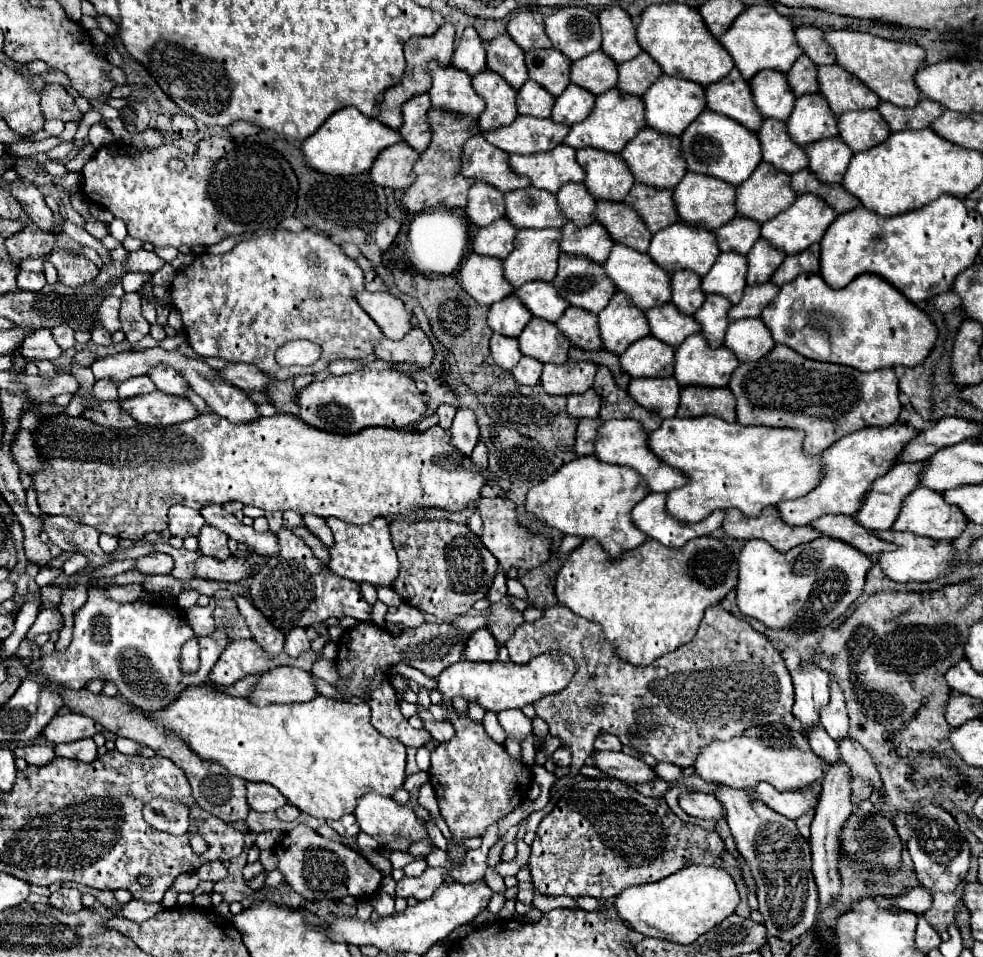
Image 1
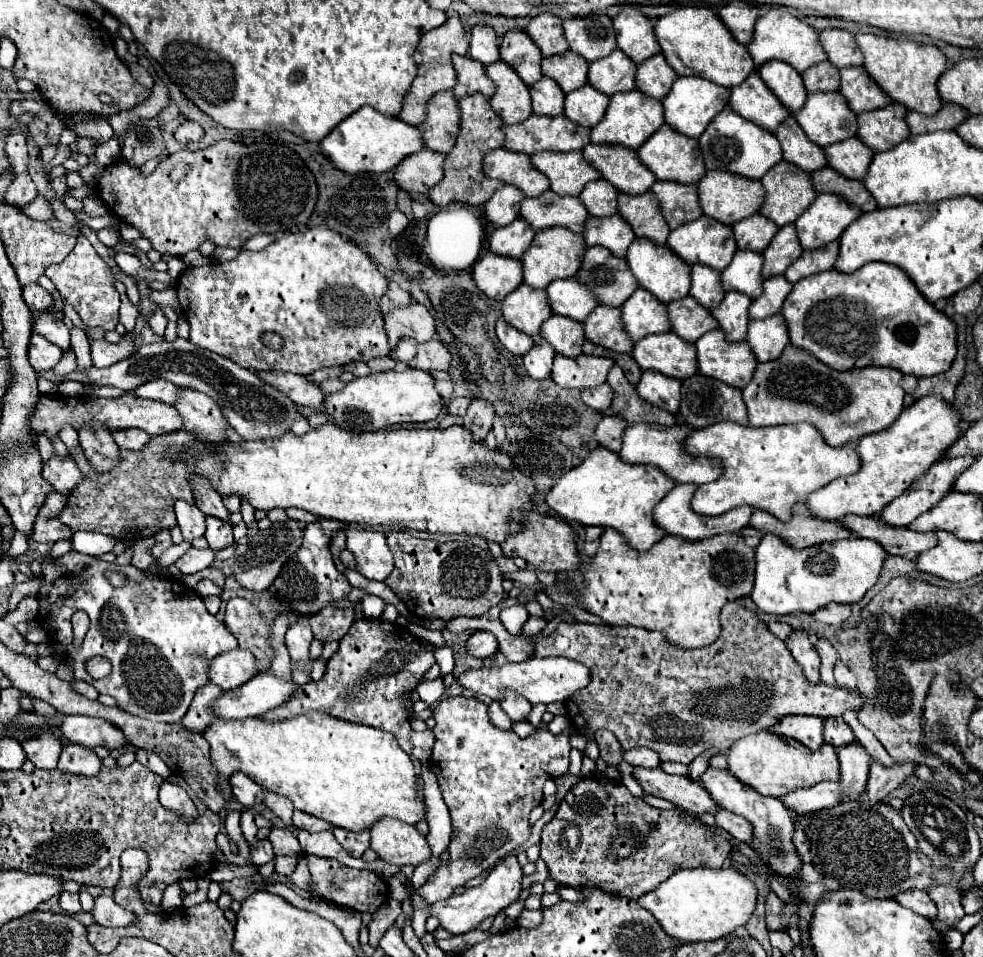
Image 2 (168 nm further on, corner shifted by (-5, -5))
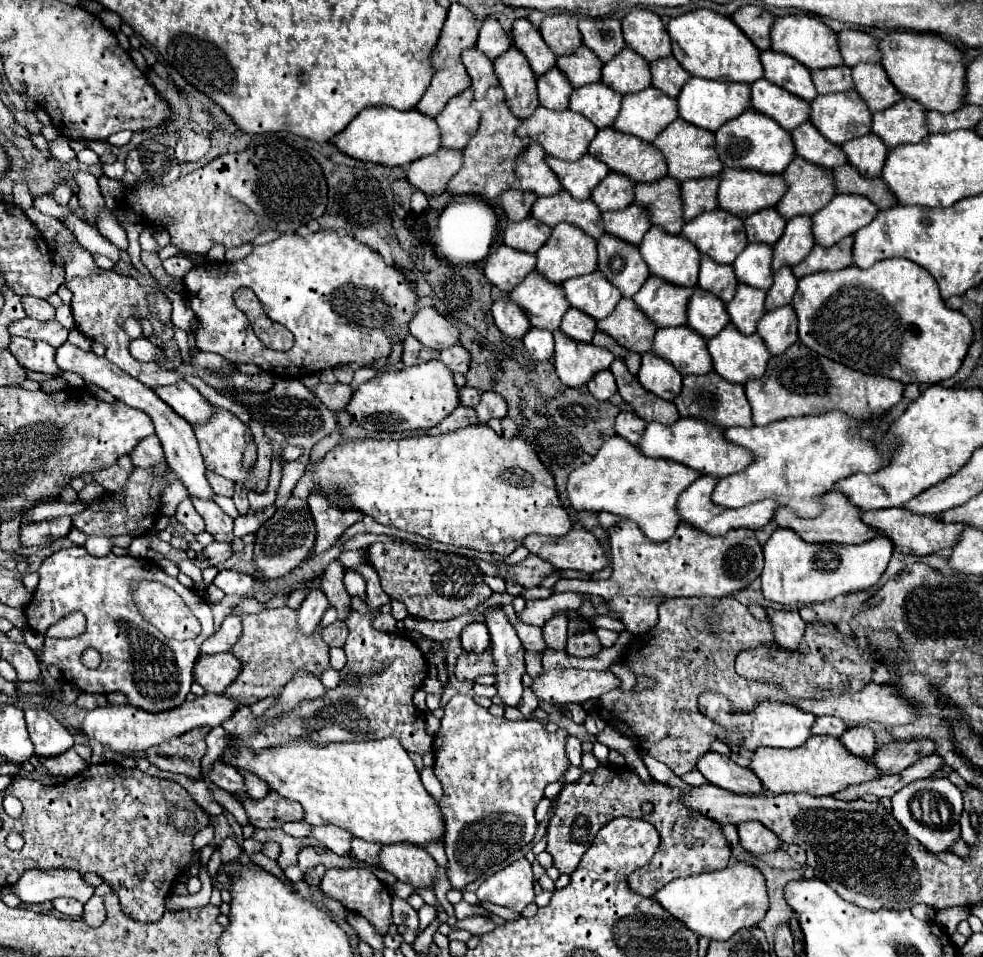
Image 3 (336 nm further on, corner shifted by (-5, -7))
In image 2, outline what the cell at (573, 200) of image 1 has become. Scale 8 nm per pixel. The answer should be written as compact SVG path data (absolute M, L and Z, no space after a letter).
M601 178L601 180L589 182L579 198L587 206L591 216L603 218L603 216L613 216L617 212L617 196L619 196L619 190L615 190L613 184Z

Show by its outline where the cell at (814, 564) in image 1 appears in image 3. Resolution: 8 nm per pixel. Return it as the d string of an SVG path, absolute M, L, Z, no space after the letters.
M777 528L765 542L763 554L763 596L777 604L813 604L833 600L841 594L861 592L877 584L891 560L893 544L889 544L889 540L885 540L881 534L855 546L807 544L793 530Z

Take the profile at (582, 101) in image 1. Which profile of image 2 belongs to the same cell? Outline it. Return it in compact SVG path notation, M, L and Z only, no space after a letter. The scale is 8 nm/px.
M585 84L585 88L579 88L565 96L565 116L581 126L593 128L603 120L607 104L607 94L601 94L593 86Z

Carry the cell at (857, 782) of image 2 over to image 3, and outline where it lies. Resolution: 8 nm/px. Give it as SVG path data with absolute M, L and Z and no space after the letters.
M863 726L863 728L849 728L849 732L845 732L845 736L839 738L843 742L843 746L857 758L861 760L871 760L875 754L875 736L873 732Z

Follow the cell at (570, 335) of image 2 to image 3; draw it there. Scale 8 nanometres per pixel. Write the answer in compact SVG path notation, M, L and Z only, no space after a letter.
M569 308L561 320L559 330L575 342L591 342L595 334L595 324L597 322L593 318L585 316L583 312L577 312L575 308Z

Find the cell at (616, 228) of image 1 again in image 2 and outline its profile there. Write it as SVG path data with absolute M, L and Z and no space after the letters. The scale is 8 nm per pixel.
M651 192L629 196L619 194L619 214L633 226L637 238L649 238L663 246L669 236L669 226L661 214L659 202Z

